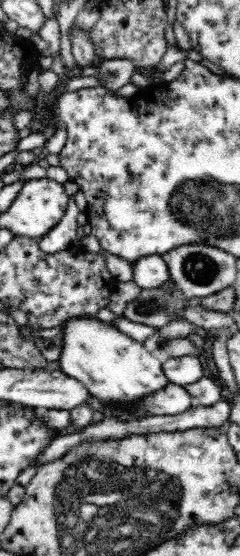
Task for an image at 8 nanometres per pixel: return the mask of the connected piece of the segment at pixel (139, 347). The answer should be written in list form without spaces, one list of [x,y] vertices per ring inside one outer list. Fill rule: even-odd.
[[[77,315],[62,320],[59,370],[68,377],[81,381],[93,396],[113,405],[112,416],[116,418],[141,418],[146,415],[129,413],[130,409],[148,393],[159,390],[169,381],[162,371],[160,360],[144,348],[144,344],[112,322],[98,320],[95,316]]]

